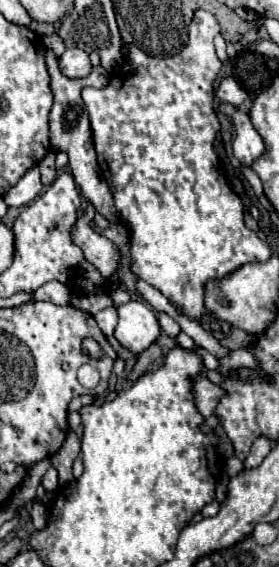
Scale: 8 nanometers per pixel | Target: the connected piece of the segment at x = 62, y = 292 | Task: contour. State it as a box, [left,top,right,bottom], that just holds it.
[34,282,72,304]

